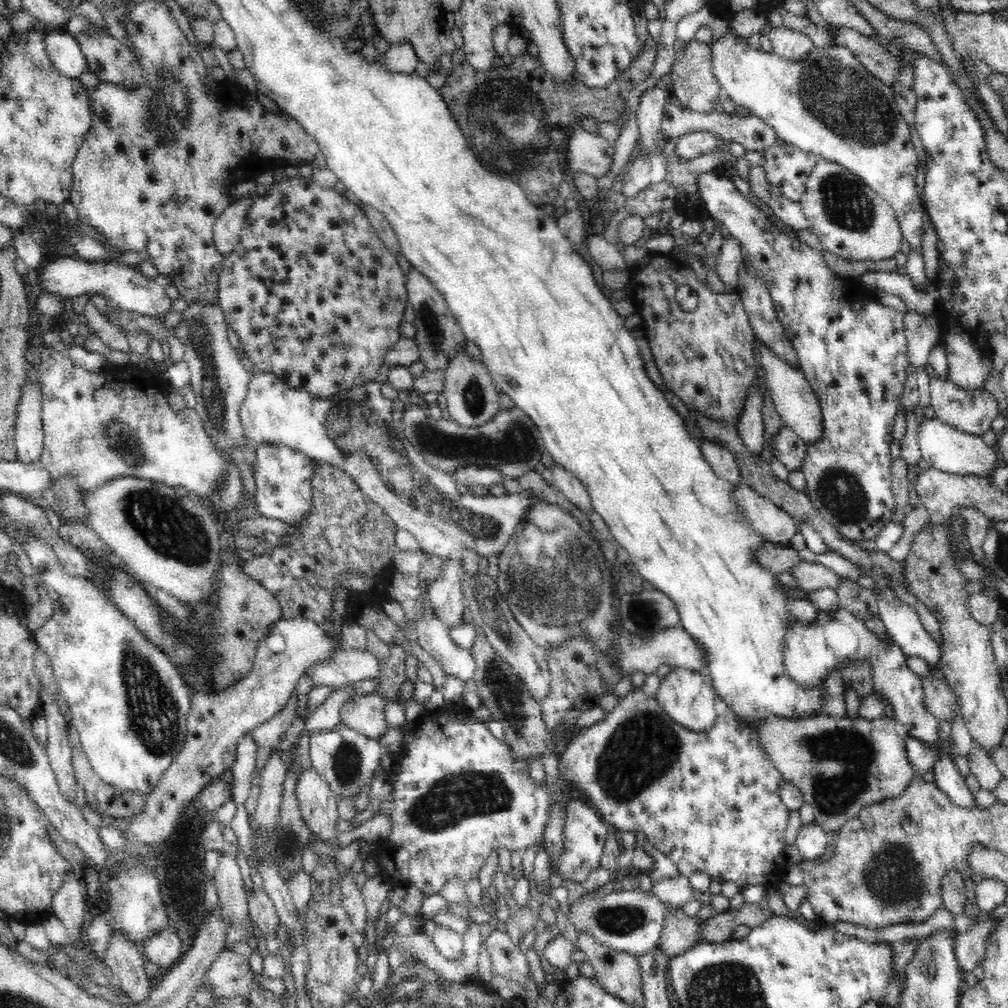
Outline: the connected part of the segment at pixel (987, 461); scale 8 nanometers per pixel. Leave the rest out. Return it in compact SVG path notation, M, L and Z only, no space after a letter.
M924 416L918 425L917 438L922 458L928 463L928 467L936 468L941 472L958 474L960 476L974 474L975 476L984 476L986 478L998 470L998 460L1002 460L1002 458L996 454L997 449L994 446L986 445L986 443L982 441L981 436L968 434L948 424L944 424L944 422L940 421L936 416L931 418Z

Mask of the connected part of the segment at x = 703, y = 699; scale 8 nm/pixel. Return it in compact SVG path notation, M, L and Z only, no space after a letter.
M674 668L661 680L655 699L675 723L694 732L706 732L714 726L718 718L714 709L716 697L718 696L709 684L707 676L694 674L694 671Z

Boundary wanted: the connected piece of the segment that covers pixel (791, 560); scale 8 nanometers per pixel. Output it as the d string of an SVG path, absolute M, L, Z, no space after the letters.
M772 542L765 544L756 550L756 559L762 565L762 569L768 569L772 573L790 572L796 564L800 564L798 551L789 546L774 545Z

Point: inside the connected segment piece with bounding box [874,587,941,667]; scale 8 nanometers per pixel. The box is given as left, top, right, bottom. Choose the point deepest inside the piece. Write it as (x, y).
(903, 623)

